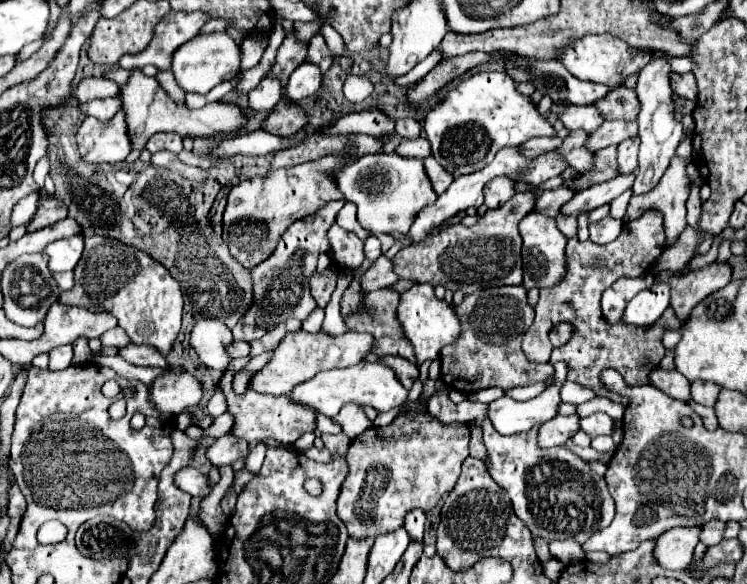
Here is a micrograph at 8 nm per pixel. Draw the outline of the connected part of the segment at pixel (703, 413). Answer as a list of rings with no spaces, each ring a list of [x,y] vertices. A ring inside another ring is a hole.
[[[689,400],[687,404],[691,406],[691,410],[695,410],[695,412],[701,416],[703,424],[707,426],[707,430],[715,430],[715,428],[717,428],[717,418],[715,418],[715,412],[713,412],[713,408],[705,408],[705,406],[701,406],[701,404],[693,402],[693,400]]]

